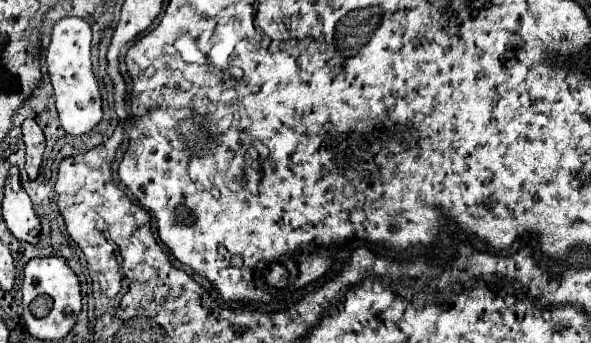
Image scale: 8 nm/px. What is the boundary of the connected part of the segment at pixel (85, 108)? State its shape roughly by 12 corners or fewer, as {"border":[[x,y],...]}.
{"border":[[53,25],[47,69],[61,127],[91,131],[103,117],[91,71],[91,27]]}

